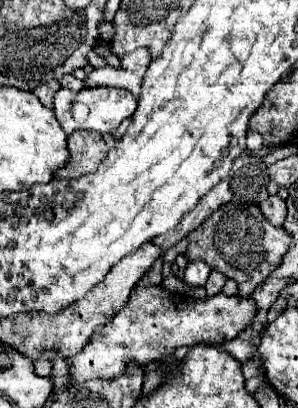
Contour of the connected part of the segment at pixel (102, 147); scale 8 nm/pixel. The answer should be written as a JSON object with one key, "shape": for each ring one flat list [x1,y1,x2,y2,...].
{"shape":[[76,130,68,136,68,150,72,154,72,162,56,172,56,178,80,178,84,174,96,172,96,168,104,162,104,156,108,156,112,144,116,144,118,138,112,134,100,134,100,132,88,132,88,130]]}

